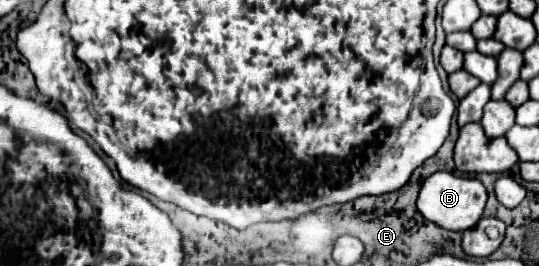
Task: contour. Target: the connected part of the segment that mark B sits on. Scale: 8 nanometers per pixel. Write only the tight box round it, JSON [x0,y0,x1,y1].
[418,172,486,232]

